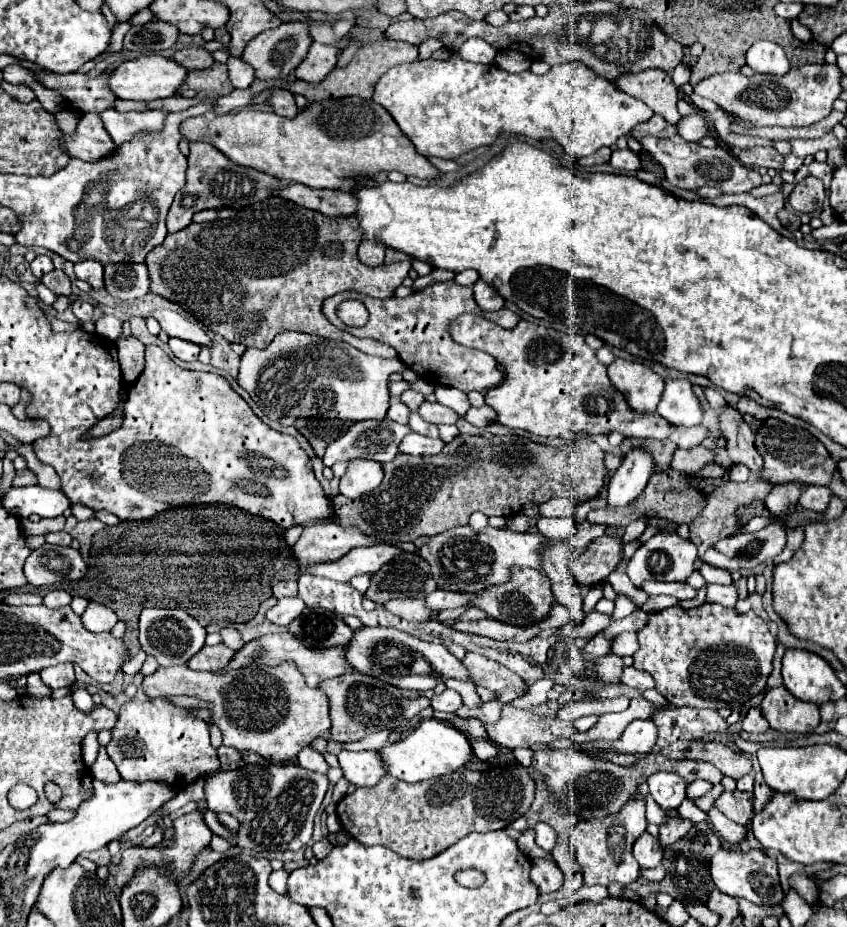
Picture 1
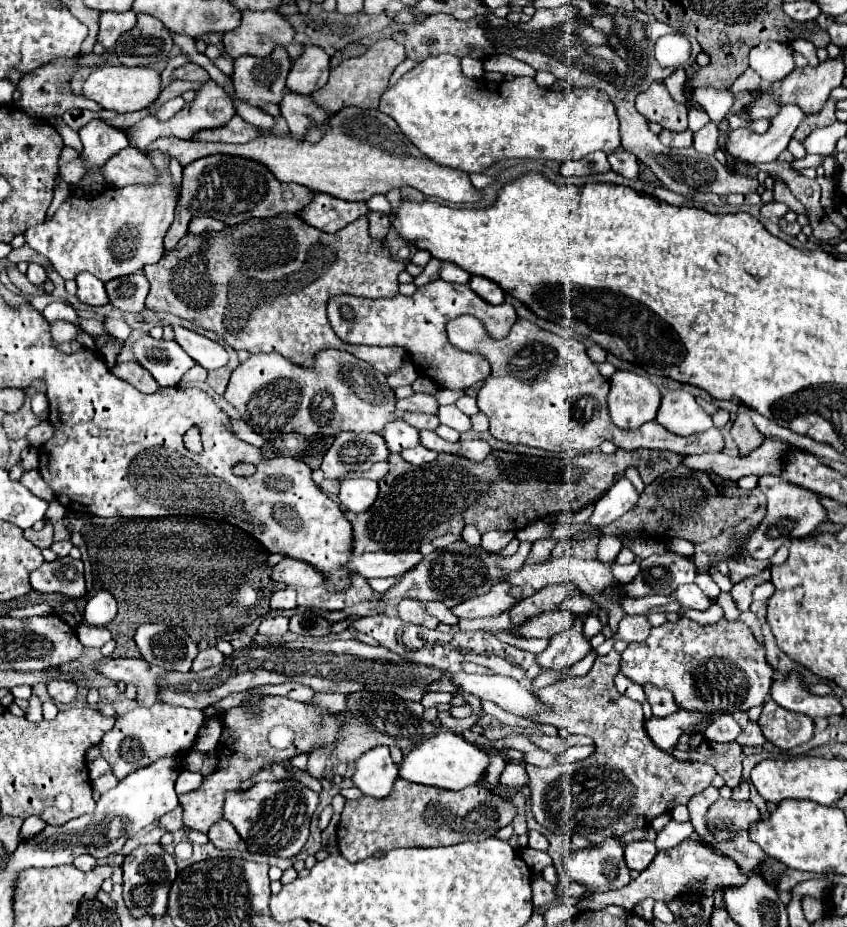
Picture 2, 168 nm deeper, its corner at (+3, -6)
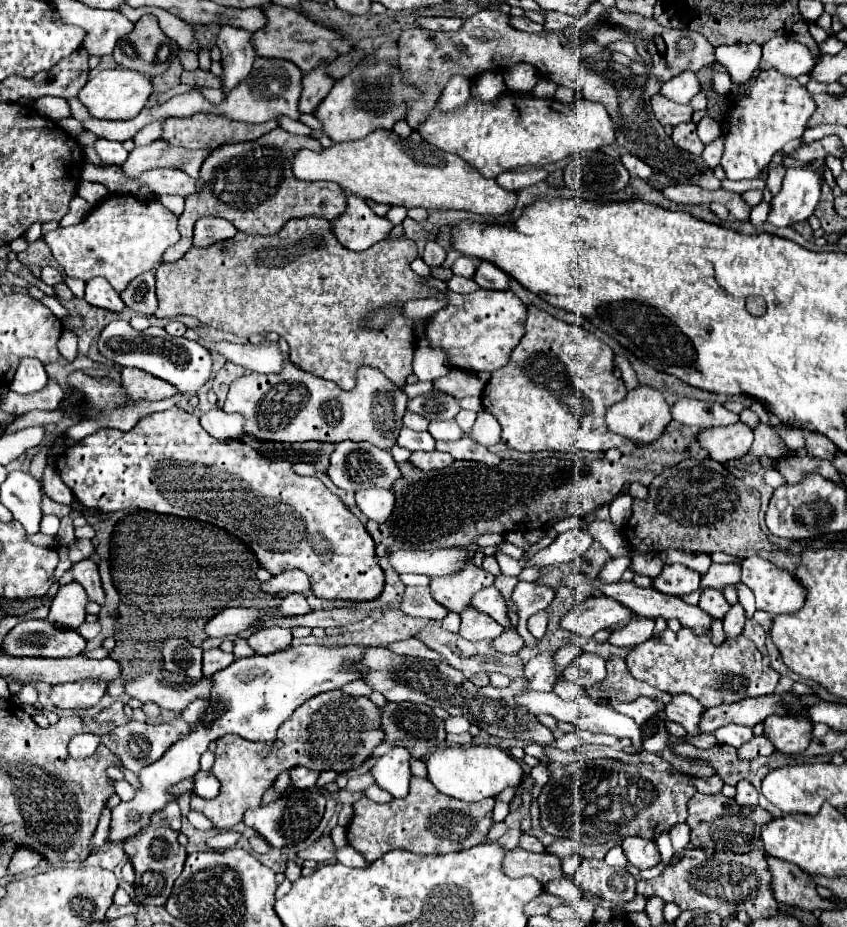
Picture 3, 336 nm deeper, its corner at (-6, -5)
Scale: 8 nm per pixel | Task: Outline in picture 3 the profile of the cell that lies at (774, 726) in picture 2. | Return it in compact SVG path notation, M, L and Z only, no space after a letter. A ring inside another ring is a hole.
M772 715L764 721L764 735L778 751L786 755L798 755L812 741L812 727L812 721L806 717Z

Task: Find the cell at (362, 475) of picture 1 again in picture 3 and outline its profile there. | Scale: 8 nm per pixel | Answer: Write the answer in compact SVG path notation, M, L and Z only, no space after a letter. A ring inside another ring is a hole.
M360 489L356 491L358 509L372 521L386 521L394 507L394 493L390 489Z

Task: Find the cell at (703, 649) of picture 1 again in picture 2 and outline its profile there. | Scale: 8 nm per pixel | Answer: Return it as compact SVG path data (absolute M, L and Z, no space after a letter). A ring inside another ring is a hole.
M687 618L653 628L643 642L631 642L621 652L621 672L635 684L653 684L669 690L679 708L707 714L733 714L761 706L769 698L773 670L765 660L765 648L757 644L751 630L725 618L713 626L701 626Z

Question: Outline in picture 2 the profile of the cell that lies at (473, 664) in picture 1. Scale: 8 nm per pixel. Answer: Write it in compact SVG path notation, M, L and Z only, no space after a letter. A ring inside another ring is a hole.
M611 650L607 656L597 656L593 668L585 676L563 680L535 692L537 698L547 706L545 714L541 712L537 718L533 718L535 722L575 730L575 734L591 736L597 744L595 752L589 758L573 764L555 764L547 768L527 766L531 788L531 812L535 820L553 834L581 834L591 842L601 844L609 836L621 836L633 828L647 828L653 818L671 812L679 804L687 804L693 794L705 790L715 778L713 766L695 760L677 760L671 752L665 752L653 744L649 734L645 734L641 704L619 694L613 684L613 678L619 674L619 660L619 652Z

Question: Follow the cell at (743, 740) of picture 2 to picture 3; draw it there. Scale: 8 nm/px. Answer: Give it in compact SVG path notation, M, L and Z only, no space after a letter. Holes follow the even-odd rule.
M752 737L748 743L744 743L740 749L738 749L738 757L742 759L754 759L754 757L760 757L760 755L772 755L774 753L774 745L764 737Z

